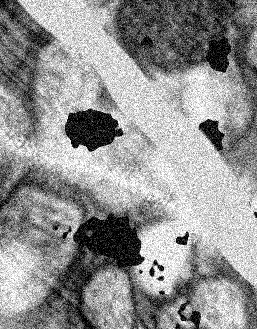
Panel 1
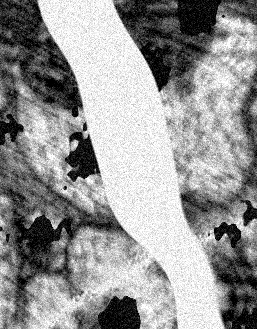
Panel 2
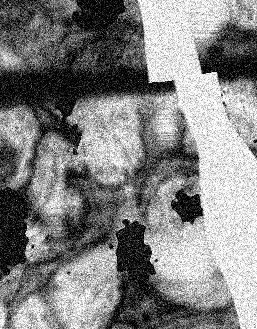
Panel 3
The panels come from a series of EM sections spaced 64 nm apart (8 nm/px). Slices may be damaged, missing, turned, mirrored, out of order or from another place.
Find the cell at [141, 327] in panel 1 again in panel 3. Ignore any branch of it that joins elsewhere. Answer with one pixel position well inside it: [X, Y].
[28, 319]

